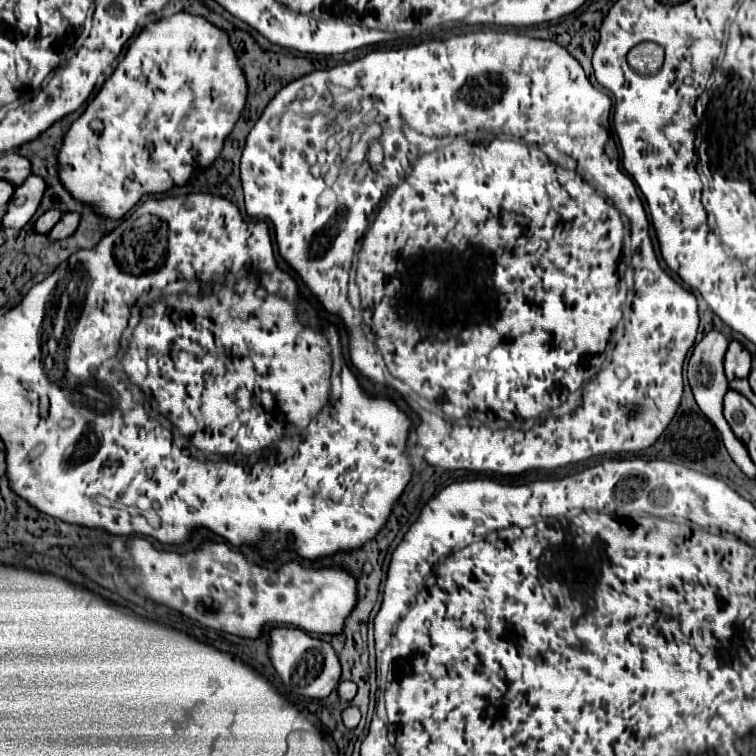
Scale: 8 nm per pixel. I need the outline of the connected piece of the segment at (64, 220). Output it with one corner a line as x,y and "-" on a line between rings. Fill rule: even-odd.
65,213
63,217
61,217
61,221
49,231
49,239
51,241
57,241
57,239
65,239
65,237
69,237
75,229
77,229
77,225
79,225
79,213

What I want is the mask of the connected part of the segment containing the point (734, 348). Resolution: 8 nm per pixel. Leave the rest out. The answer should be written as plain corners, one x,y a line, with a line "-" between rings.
733,339
729,343
729,349
725,353
725,375
727,379
735,379
735,377
747,377
751,369
751,353
737,341

